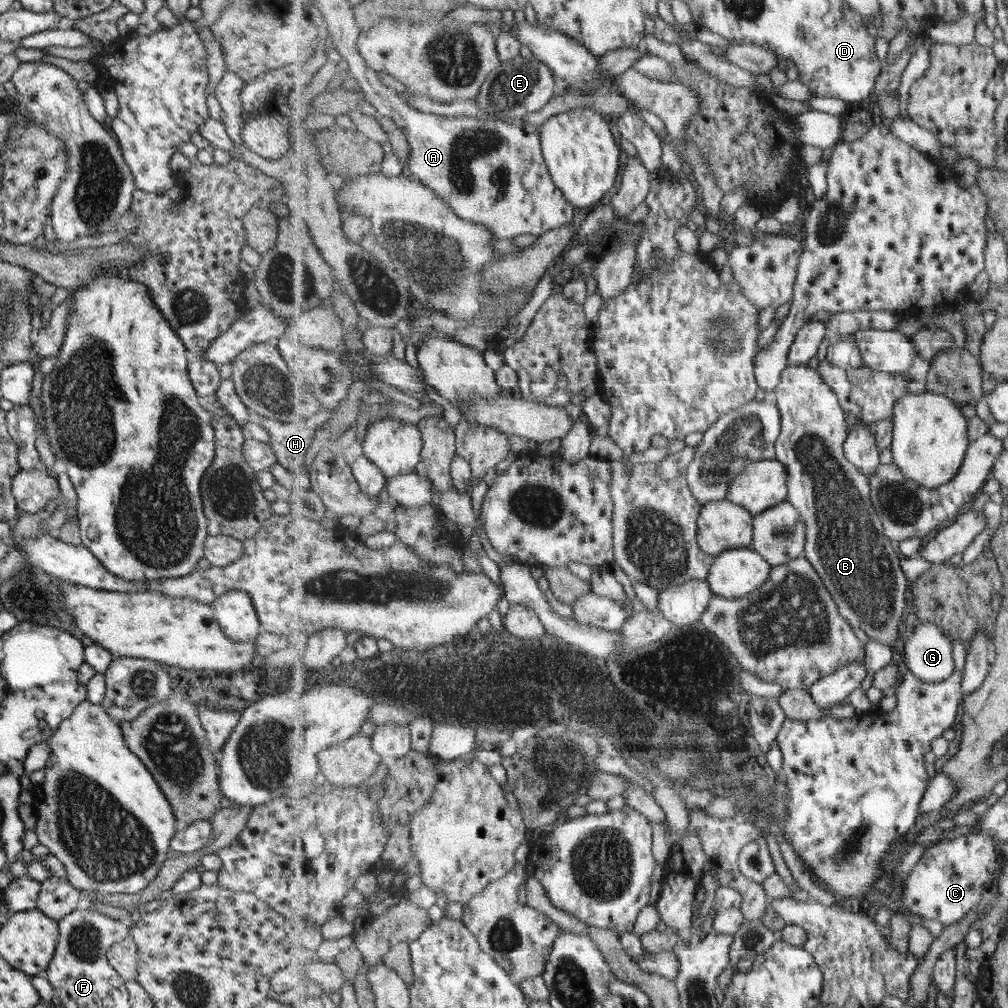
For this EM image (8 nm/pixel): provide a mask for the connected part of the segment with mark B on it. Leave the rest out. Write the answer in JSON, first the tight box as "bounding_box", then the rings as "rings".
{"bounding_box":[775,365,911,648],"rings":[[[807,365],[796,366],[794,368],[787,368],[782,375],[781,383],[775,389],[776,402],[782,416],[782,432],[779,440],[776,443],[776,455],[779,462],[784,463],[788,467],[788,501],[793,504],[801,513],[803,520],[807,527],[807,544],[805,556],[812,562],[812,565],[817,569],[821,575],[821,579],[827,589],[830,590],[836,603],[840,606],[841,614],[852,624],[853,628],[857,626],[862,629],[867,636],[877,640],[877,642],[892,648],[897,644],[899,636],[906,638],[905,627],[901,629],[901,622],[905,623],[905,615],[909,613],[911,607],[911,583],[909,581],[909,574],[905,574],[905,570],[901,570],[901,556],[898,558],[898,553],[895,552],[891,539],[885,532],[884,522],[880,514],[876,511],[872,501],[872,486],[870,478],[862,473],[862,470],[855,466],[845,454],[844,446],[848,438],[847,424],[845,424],[844,407],[841,406],[838,394],[833,390],[832,386],[825,384],[823,376],[817,372],[815,368],[809,368]]]}

